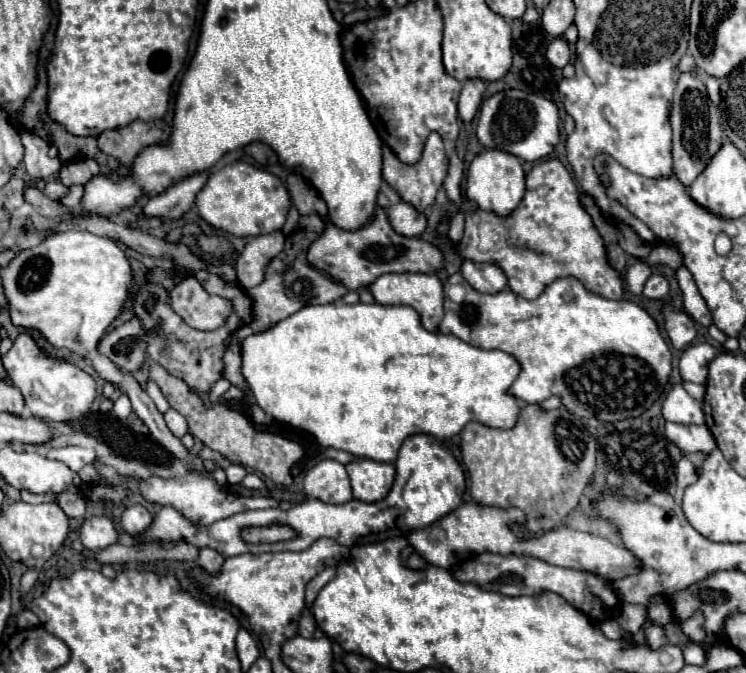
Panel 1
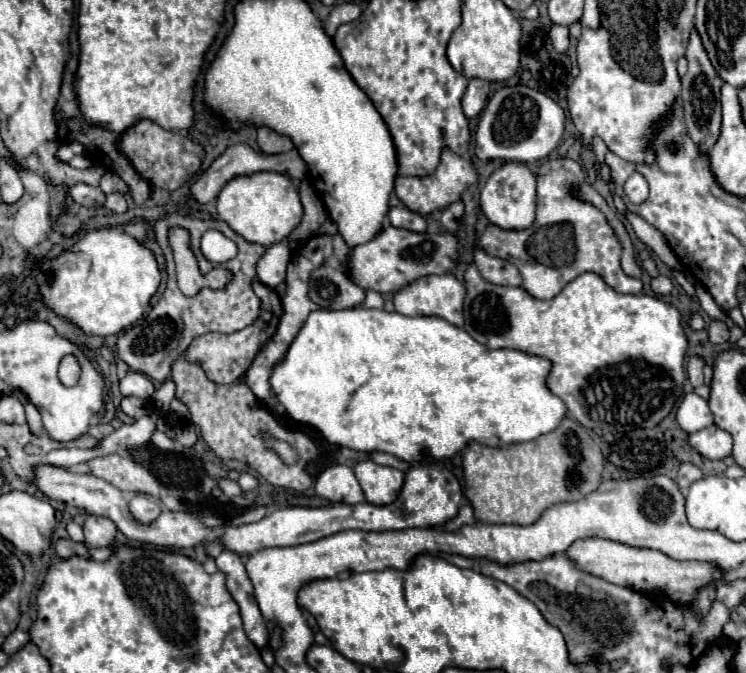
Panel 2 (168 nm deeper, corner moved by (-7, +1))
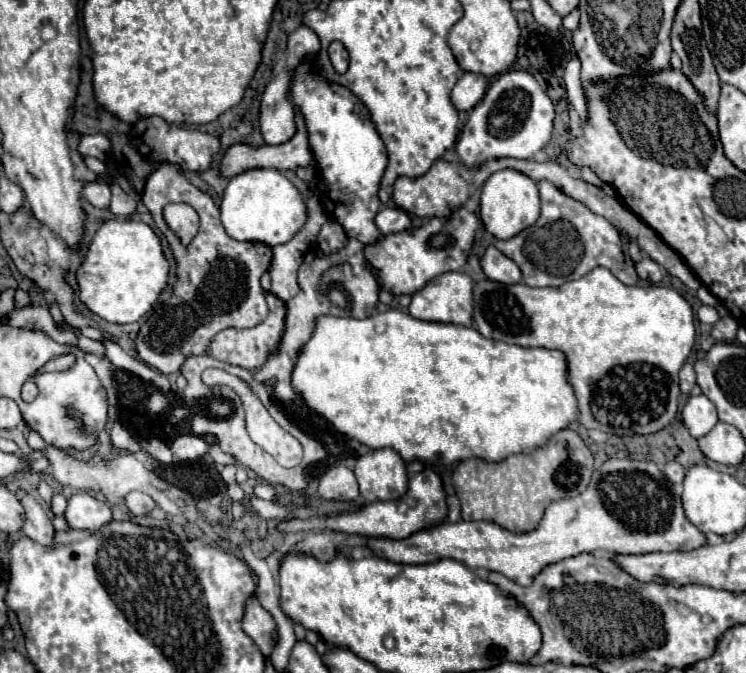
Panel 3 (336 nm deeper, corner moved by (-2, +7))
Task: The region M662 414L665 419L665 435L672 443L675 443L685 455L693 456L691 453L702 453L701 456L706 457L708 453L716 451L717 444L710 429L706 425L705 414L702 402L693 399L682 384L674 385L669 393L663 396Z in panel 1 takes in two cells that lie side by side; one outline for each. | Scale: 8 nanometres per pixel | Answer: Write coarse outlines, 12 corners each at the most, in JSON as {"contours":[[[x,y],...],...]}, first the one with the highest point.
{"contours":[[[682,384],[663,396],[665,422],[706,424],[702,402]],[[666,422],[666,438],[685,455],[716,451],[710,429]]]}

